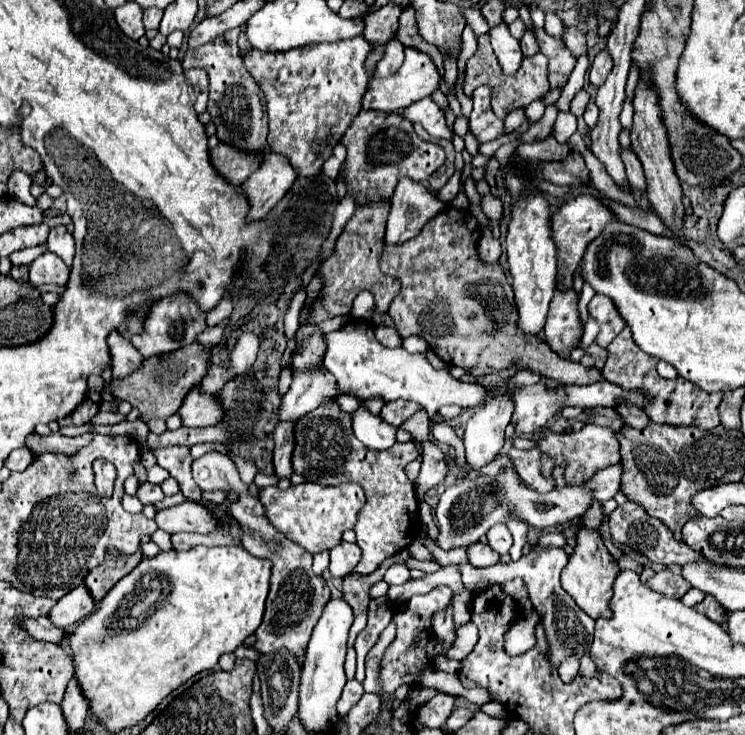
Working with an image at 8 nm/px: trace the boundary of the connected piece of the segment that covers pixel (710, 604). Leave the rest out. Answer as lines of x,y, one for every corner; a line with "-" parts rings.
709,595
703,599
703,603
695,605
693,609
705,613
709,619
713,619
713,621
717,621
717,623
725,623
725,619
723,619
723,611
721,611
721,605
719,605
715,599
709,599

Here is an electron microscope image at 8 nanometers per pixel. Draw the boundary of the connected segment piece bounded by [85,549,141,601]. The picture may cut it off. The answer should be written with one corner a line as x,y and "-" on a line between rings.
109,549
107,561
95,567
93,571
89,571
89,575
85,577
85,587
91,591
95,601
101,601
119,579
123,579
127,573
131,573
139,565
139,561
141,561
141,551
125,557

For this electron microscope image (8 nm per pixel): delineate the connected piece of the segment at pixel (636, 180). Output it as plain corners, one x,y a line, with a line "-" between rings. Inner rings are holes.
621,149
621,157
623,157
623,163
625,163
625,173
627,173
631,187
637,189
637,191
647,191
645,171
641,171
641,161
637,159
637,155
633,151

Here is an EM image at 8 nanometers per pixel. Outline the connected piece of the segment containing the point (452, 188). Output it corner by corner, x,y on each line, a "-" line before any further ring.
455,171
446,185
437,193
437,198
443,202
450,202
459,191
461,175
461,171

